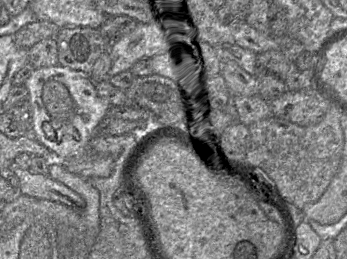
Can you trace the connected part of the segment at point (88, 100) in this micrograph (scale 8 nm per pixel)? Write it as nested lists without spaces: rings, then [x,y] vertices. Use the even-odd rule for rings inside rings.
[[[58,64],[35,69],[24,85],[29,92],[33,113],[31,135],[54,153],[54,161],[59,161],[69,172],[83,178],[110,176],[114,167],[113,158],[90,150],[90,141],[97,135],[97,127],[110,108],[109,103],[98,95],[95,82],[81,71]]]

